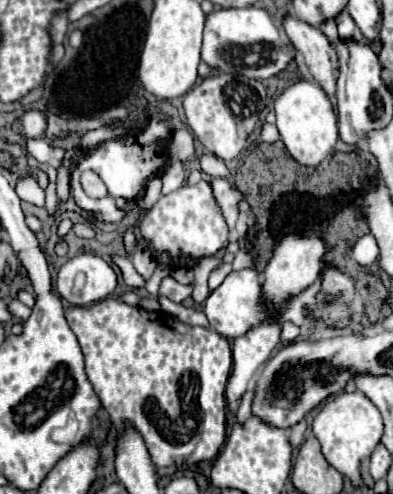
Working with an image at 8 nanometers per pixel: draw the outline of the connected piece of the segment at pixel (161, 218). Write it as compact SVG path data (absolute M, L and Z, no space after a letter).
M202 179L196 185L184 185L168 195L162 195L150 213L146 213L142 219L140 233L154 255L168 253L174 261L188 259L190 265L196 265L200 259L214 257L220 249L228 247L230 227L218 201L214 199L212 185Z

